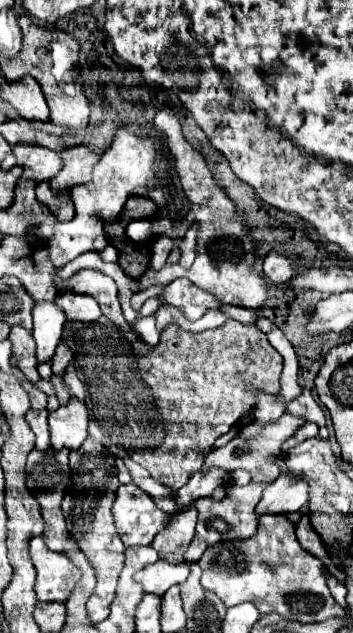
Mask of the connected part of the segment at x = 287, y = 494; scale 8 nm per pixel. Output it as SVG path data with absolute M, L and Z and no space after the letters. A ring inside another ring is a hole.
M280 475L274 483L264 487L262 501L256 507L258 515L286 515L296 513L308 503L308 487L290 475Z

